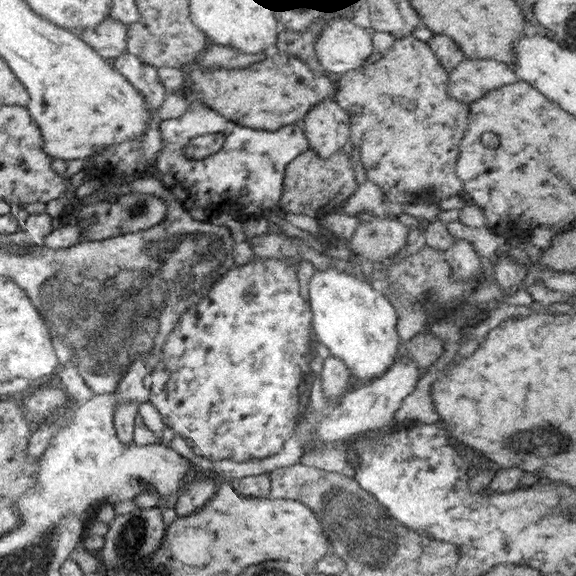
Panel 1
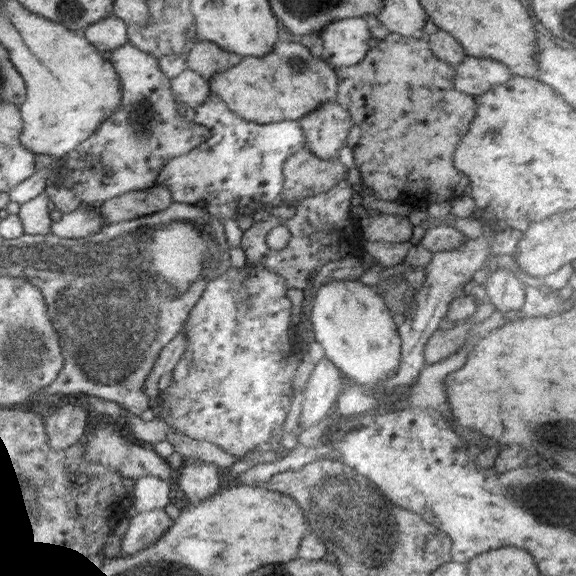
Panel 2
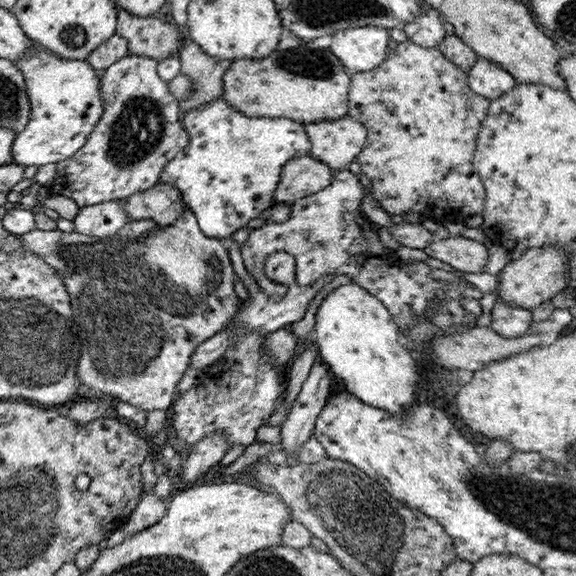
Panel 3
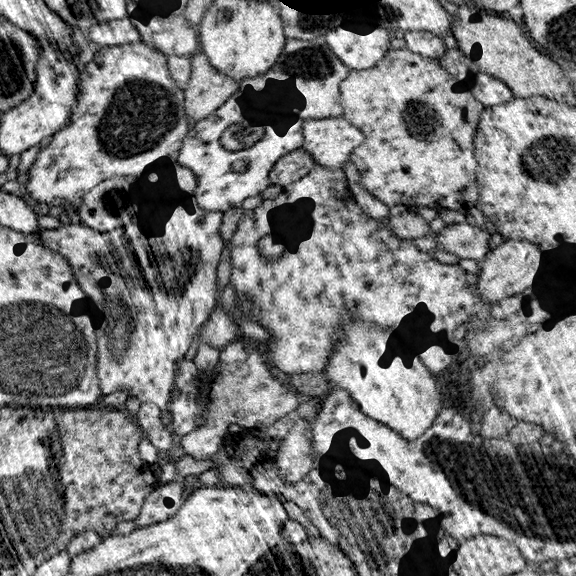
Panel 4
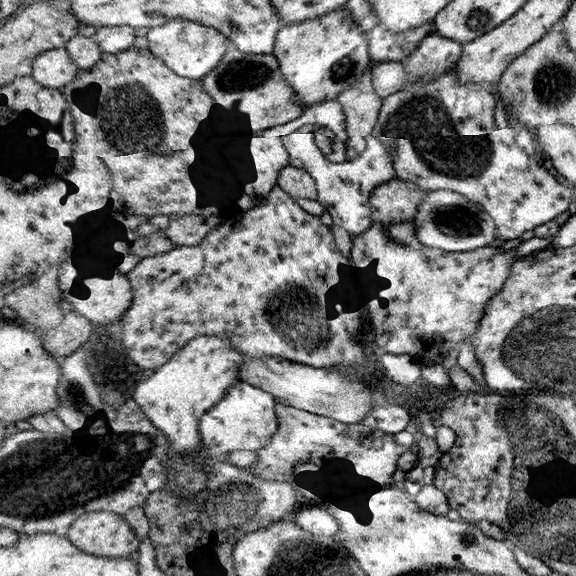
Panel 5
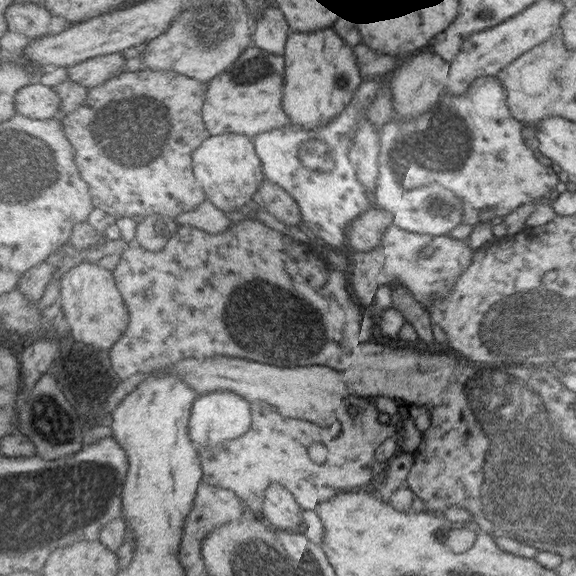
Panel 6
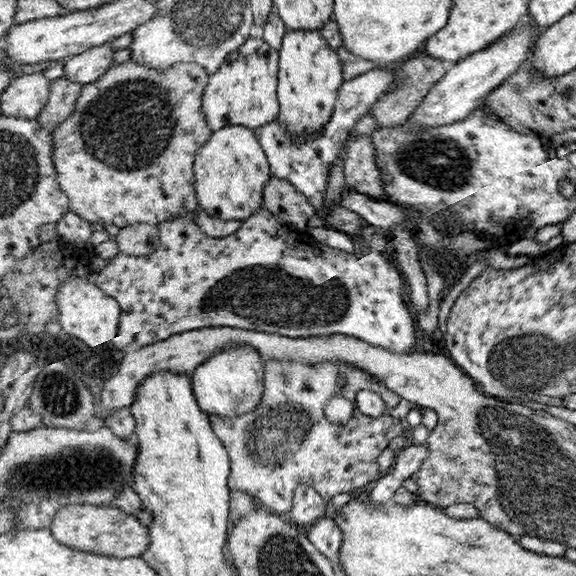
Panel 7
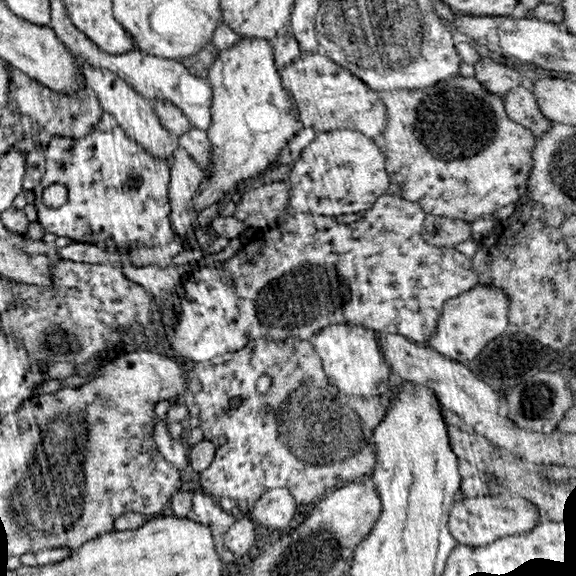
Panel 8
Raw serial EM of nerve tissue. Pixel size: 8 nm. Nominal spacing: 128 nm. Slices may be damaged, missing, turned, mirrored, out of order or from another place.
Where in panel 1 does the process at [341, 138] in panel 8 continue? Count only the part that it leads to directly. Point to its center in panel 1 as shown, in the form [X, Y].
[325, 128]

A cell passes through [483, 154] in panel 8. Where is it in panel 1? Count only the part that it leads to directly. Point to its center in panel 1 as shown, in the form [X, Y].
[407, 130]

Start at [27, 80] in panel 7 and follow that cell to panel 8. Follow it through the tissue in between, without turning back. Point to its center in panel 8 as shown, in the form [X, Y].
[558, 101]

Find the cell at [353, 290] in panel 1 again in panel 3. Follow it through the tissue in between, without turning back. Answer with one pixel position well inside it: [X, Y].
[357, 340]

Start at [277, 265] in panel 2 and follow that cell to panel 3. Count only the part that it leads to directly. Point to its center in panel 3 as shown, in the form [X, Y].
[330, 238]

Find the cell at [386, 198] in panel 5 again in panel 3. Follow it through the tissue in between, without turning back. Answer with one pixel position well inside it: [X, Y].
[162, 204]

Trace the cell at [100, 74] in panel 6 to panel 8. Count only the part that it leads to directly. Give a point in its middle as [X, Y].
[497, 79]

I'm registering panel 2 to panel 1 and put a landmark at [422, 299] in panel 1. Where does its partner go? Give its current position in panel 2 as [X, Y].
[416, 290]

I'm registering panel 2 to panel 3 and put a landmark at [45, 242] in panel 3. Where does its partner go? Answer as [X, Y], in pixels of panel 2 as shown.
[41, 248]

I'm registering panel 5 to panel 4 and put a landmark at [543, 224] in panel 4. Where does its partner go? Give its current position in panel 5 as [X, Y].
[47, 227]

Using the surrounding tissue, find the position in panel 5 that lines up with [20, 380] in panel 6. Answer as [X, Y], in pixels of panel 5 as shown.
[37, 366]

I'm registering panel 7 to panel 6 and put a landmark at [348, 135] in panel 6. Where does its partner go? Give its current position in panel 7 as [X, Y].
[343, 125]

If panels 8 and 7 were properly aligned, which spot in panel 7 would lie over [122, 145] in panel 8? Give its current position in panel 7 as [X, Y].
[447, 146]

